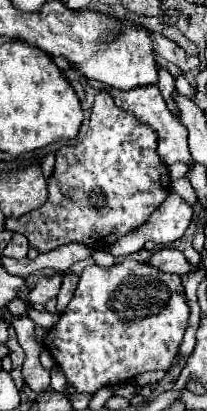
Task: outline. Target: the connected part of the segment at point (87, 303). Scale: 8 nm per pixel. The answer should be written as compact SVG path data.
M126 259L112 267L90 265L80 275L78 289L54 327L48 329L42 343L64 371L68 385L78 393L96 393L106 385L122 385L146 371L168 371L178 355L184 331L188 327L188 303L178 275L164 273L148 263Z

